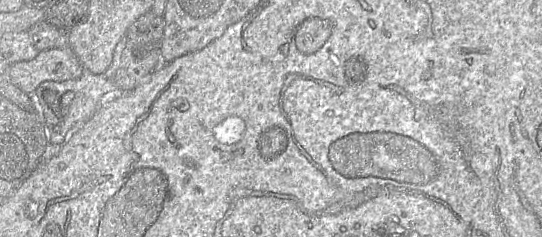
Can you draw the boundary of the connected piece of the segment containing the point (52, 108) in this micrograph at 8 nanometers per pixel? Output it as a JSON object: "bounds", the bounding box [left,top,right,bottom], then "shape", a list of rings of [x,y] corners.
{"bounds":[30,35,127,145],"shape":[[[126,35],[117,43],[113,59],[108,69],[101,74],[94,74],[83,67],[82,74],[77,79],[62,82],[42,82],[30,95],[35,112],[44,117],[47,126],[48,142],[52,145],[63,145],[68,138],[86,122],[88,122],[101,107],[101,97],[108,92],[116,90],[114,75],[121,63],[121,56],[127,42]]]}

